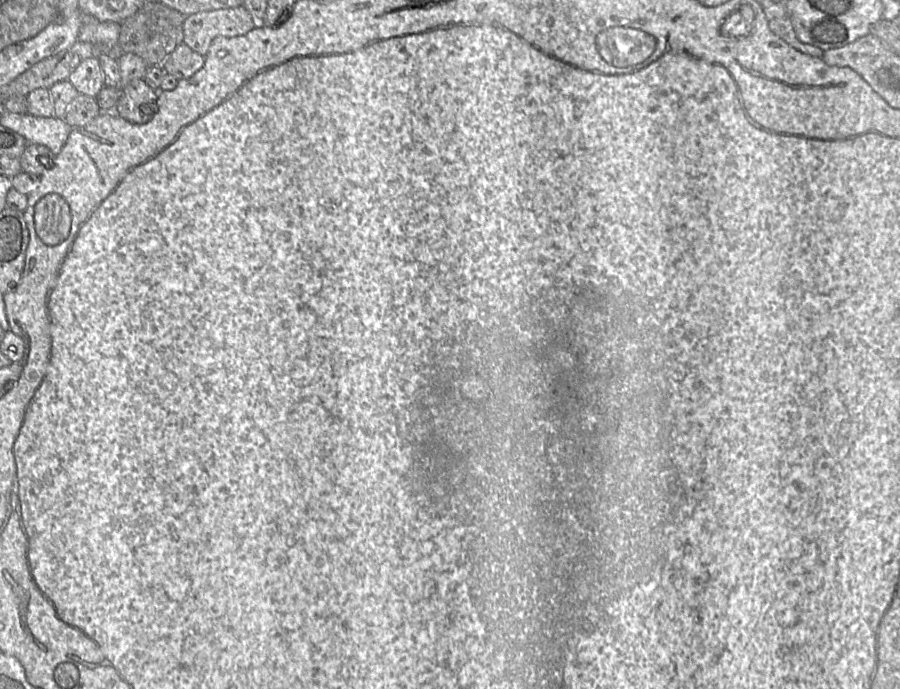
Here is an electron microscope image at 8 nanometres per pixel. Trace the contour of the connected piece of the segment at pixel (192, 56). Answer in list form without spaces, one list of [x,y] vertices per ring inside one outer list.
[[[181,43],[163,61],[164,71],[178,80],[190,78],[199,71],[205,63],[205,57]]]

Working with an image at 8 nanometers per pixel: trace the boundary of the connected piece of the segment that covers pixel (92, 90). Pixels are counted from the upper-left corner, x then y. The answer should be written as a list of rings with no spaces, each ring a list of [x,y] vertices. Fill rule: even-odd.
[[[98,58],[82,60],[71,72],[68,81],[79,94],[96,97],[104,86],[103,71]]]

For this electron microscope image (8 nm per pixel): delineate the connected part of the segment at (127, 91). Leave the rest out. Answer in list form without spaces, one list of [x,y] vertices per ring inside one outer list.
[[[133,79],[120,89],[120,97],[112,112],[131,123],[145,124],[157,114],[157,97],[157,91],[143,79]]]

